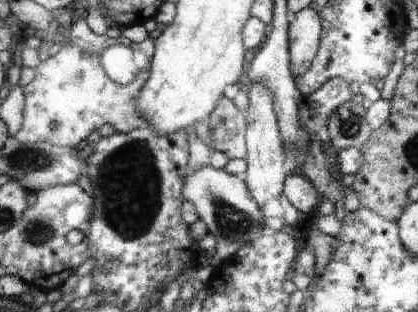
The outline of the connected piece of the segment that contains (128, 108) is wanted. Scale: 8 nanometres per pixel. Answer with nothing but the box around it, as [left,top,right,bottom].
[16,20,156,148]

